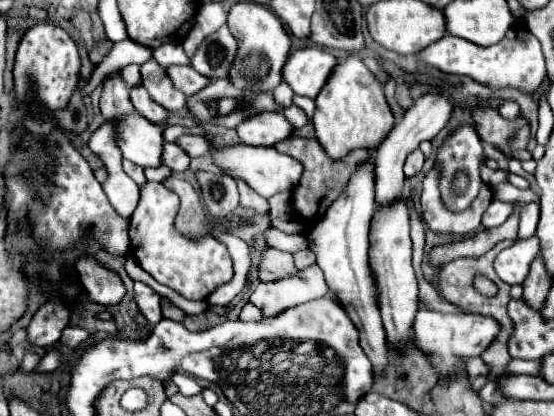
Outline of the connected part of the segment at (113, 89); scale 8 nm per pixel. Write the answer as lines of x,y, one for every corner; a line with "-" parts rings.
121,76
109,78
105,82
103,96
101,96
101,114
103,114
105,122
115,124
117,120
121,120
121,116
127,116
133,110
135,108
129,100
129,88
121,80

